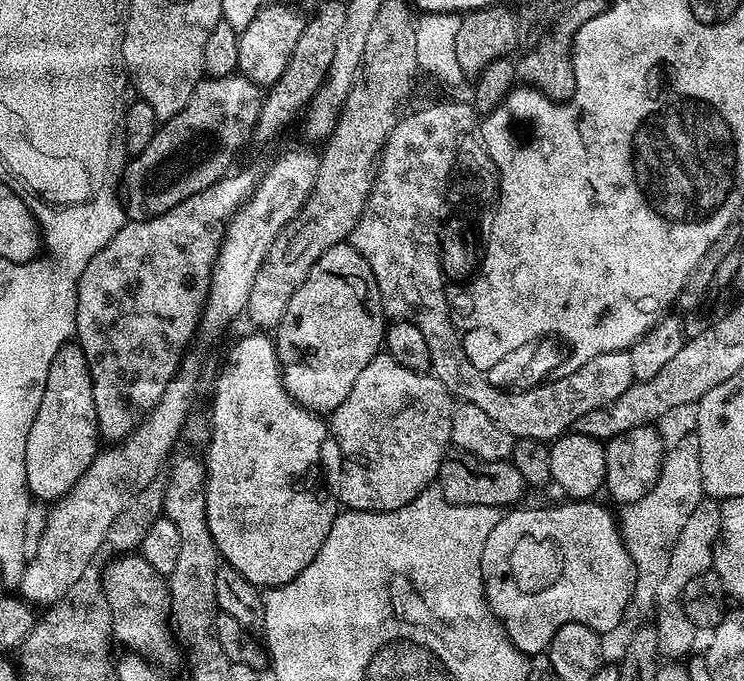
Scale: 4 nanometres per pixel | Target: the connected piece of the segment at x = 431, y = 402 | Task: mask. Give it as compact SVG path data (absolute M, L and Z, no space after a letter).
M387 354L375 356L358 374L346 402L330 413L330 436L340 447L344 473L340 476L338 500L345 509L354 512L389 512L406 506L418 494L437 483L440 468L453 447L450 422L454 397L437 376L427 372L406 370Z

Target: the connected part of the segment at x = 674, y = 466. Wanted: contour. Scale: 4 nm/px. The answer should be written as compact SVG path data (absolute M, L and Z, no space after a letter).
M688 430L685 436L680 436L673 444L671 441L667 445L662 470L652 489L633 504L623 505L622 514L619 513L618 523L624 545L636 567L636 586L632 595L631 611L634 616L636 612L640 620L625 618L621 624L614 626L612 632L601 635L600 645L605 661L619 662L633 641L635 632L641 628L641 622L653 619L658 582L666 578L666 566L670 566L670 554L678 542L678 534L682 534L682 526L686 526L690 514L694 514L694 510L704 499L698 438L695 431Z

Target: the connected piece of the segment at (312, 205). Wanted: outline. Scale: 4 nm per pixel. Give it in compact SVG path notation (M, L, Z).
M410 16L406 20L377 20L374 18L374 22L370 26L370 34L366 34L366 50L364 51L364 57L360 63L360 70L358 78L352 83L352 89L348 95L347 100L342 105L342 111L336 125L332 127L332 131L327 133L326 141L328 145L325 146L324 152L319 153L320 165L318 166L318 178L314 182L314 190L310 194L310 198L304 203L304 208L291 220L284 232L278 238L274 238L274 246L270 246L270 250L266 254L266 258L262 262L262 266L258 270L257 276L254 278L254 286L250 286L250 298L248 299L248 306L246 309L246 316L249 316L253 320L255 327L260 330L274 330L282 322L282 314L286 314L286 306L290 306L290 298L294 298L294 290L298 290L298 286L302 286L302 282L306 282L306 274L310 274L310 270L314 266L314 262L318 262L318 258L322 258L322 254L326 254L326 250L330 250L330 246L335 244L345 243L351 237L354 226L360 220L362 210L366 206L368 196L372 193L372 182L374 179L374 173L378 167L378 161L380 153L383 152L386 142L390 138L390 134L394 130L398 117L401 115L402 109L400 107L404 104L404 99L412 92L412 79L418 75L418 67L416 64L417 55L417 39L416 34L417 21Z

